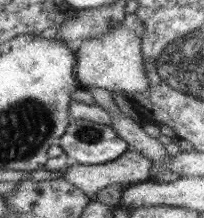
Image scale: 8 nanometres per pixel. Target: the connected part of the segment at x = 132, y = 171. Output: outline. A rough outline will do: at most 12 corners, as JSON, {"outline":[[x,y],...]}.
{"outline":[[129,147],[112,162],[67,165],[90,200],[109,185],[149,180],[154,162]]}

